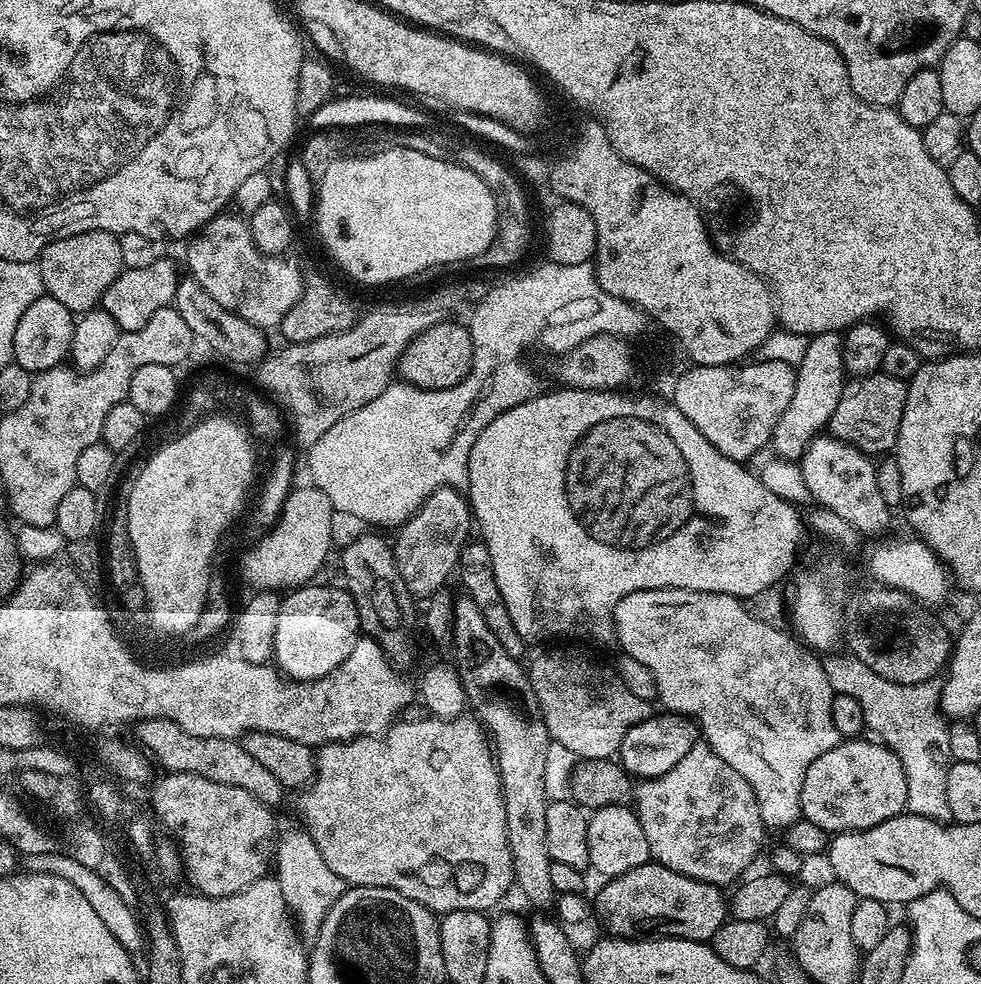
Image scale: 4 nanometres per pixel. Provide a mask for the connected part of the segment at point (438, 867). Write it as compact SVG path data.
M463 714L456 716L451 720L443 720L437 718L427 718L428 720L404 720L392 725L383 736L360 736L356 740L346 740L343 744L325 744L315 753L316 758L316 774L311 784L307 785L299 793L300 796L300 816L304 819L303 827L310 834L310 838L314 838L314 842L318 846L318 850L322 853L322 858L330 865L330 870L334 870L334 874L338 874L338 878L344 880L348 886L378 886L379 888L389 888L390 890L398 890L398 894L406 894L406 898L410 898L419 904L425 904L429 910L437 914L453 912L454 910L474 910L475 912L487 913L488 908L492 908L504 895L508 892L508 887L513 887L512 879L512 859L510 858L510 846L508 845L508 835L506 834L506 806L504 805L504 791L500 785L500 775L496 769L496 758L492 751L490 737L484 731L479 719L472 714Z

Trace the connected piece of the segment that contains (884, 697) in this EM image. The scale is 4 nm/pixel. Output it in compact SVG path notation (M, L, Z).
M829 655L823 661L826 678L833 693L850 694L850 698L862 705L867 731L898 754L898 762L902 762L902 770L906 770L907 811L922 818L951 821L950 802L946 802L946 774L950 763L949 721L940 711L941 681L927 680L921 684L902 686L886 682L886 678L878 678L878 674L857 660L855 655L836 655Z

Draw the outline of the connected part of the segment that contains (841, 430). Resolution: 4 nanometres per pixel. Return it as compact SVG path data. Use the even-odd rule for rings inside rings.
M882 370L872 372L868 376L849 379L842 390L842 398L838 398L838 407L830 418L827 431L867 454L891 453L896 447L898 430L902 426L902 410L906 410L907 397L907 383Z

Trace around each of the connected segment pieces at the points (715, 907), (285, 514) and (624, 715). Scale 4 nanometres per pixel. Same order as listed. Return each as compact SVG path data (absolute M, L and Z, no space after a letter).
M655 862L638 866L625 876L611 877L605 884L596 900L594 896L594 912L612 938L635 940L655 934L708 942L730 916L730 904L720 893L721 885L695 880Z
M293 487L285 500L284 508L275 521L276 528L272 528L248 553L244 556L240 568L244 571L244 580L253 584L256 590L291 590L302 588L305 584L315 581L320 567L328 560L328 551L332 544L324 540L315 548L312 545L312 512L320 524L327 522L334 516L334 509L330 498L322 494L316 487Z
M556 648L538 655L532 664L529 663L527 674L535 697L538 698L539 710L546 722L549 737L570 750L578 760L606 760L615 757L620 751L626 731L638 722L648 720L654 712L649 701L631 693L611 665L604 666L576 648Z

